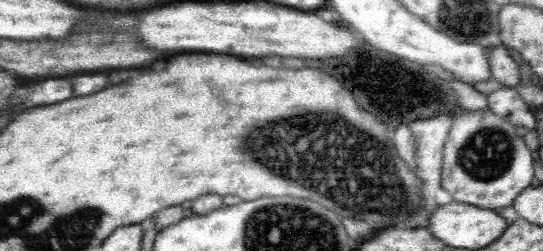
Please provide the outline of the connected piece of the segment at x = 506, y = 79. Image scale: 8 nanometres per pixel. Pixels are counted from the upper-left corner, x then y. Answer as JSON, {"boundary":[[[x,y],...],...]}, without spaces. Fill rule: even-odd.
{"boundary":[[[502,43],[485,48],[492,79],[506,88],[514,88],[520,82],[520,67],[515,64],[507,50]]]}

